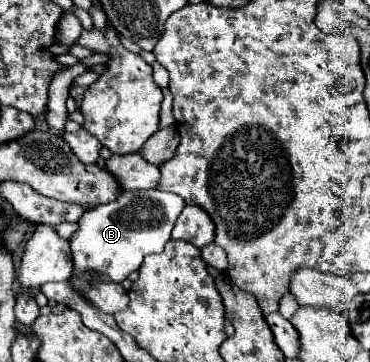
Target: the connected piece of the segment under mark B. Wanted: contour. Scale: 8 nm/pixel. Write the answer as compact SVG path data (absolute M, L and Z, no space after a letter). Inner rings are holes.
M162 190L122 192L118 200L88 210L78 220L78 230L70 238L74 278L84 278L88 286L96 280L122 282L130 272L138 270L144 256L162 252L170 240L172 226L186 202L178 194Z

